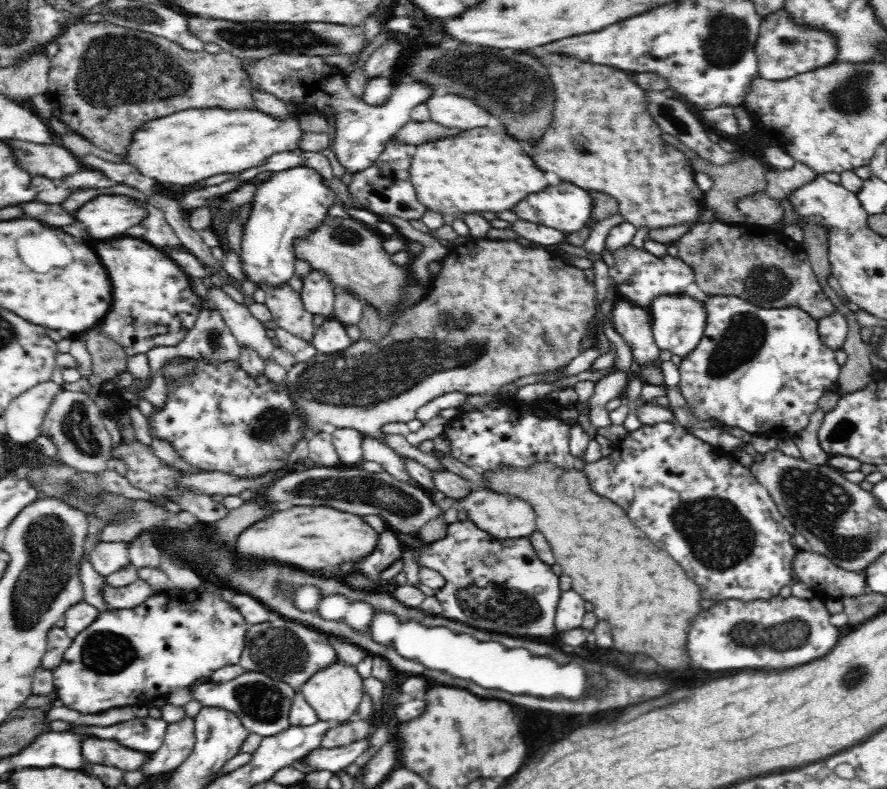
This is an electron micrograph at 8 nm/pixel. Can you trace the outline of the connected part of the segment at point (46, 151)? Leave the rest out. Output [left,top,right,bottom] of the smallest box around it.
[2,138,80,178]

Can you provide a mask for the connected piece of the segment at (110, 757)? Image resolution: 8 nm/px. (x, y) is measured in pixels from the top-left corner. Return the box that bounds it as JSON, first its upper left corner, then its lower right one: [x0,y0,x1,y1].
[81,737,151,772]

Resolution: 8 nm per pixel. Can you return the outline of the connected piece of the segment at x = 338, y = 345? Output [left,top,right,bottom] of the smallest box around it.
[310,317,354,354]

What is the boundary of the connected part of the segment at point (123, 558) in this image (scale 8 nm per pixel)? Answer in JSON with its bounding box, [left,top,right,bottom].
[88,541,130,578]

